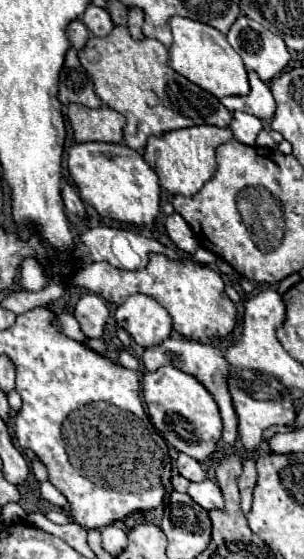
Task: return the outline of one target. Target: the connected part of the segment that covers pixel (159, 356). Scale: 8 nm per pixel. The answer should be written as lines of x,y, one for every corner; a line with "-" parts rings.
170,337
166,339
164,343
152,347
152,349
146,349
144,355
142,355
142,361
144,361
144,367
146,371
156,371
164,365
172,365
172,367
178,367
190,375
194,375
196,379
200,379
200,383
204,383
204,387
214,395
218,407
220,407
220,413
222,413
222,421
224,421
224,443
228,447
234,447
236,443
236,413
232,411
232,399
228,395
228,385
226,385
226,375
228,375
228,363
226,359
222,357
222,351
212,347
212,345
202,345
198,341
190,341
190,339
178,339
178,337

